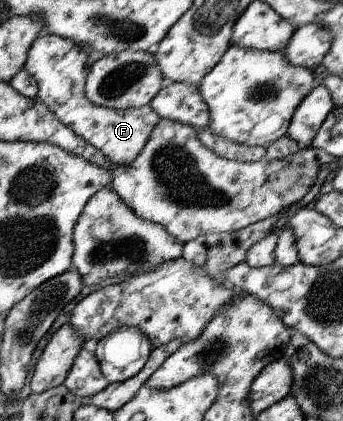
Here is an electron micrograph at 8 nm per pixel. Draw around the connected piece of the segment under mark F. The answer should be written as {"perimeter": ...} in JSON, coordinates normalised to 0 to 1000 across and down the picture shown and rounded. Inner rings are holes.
{"perimeter":[[[120,78],[96,97],[70,164],[111,195],[108,233],[120,235],[190,299],[210,302],[224,318],[236,318],[236,328],[254,330],[274,349],[297,356],[318,385],[329,385],[341,394],[370,394],[405,371],[434,335],[440,314],[466,290],[469,276],[437,249],[411,252],[408,259],[347,261],[283,252],[280,245],[271,245],[251,223],[254,185],[265,171],[254,159],[254,140],[251,116],[236,112],[230,102],[213,100],[207,90],[178,90],[172,81]]]}

